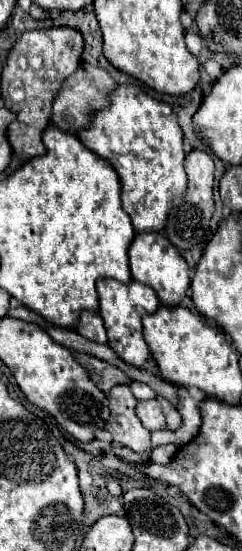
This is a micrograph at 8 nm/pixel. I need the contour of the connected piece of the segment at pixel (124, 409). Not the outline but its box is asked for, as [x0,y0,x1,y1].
[108,385,150,451]

